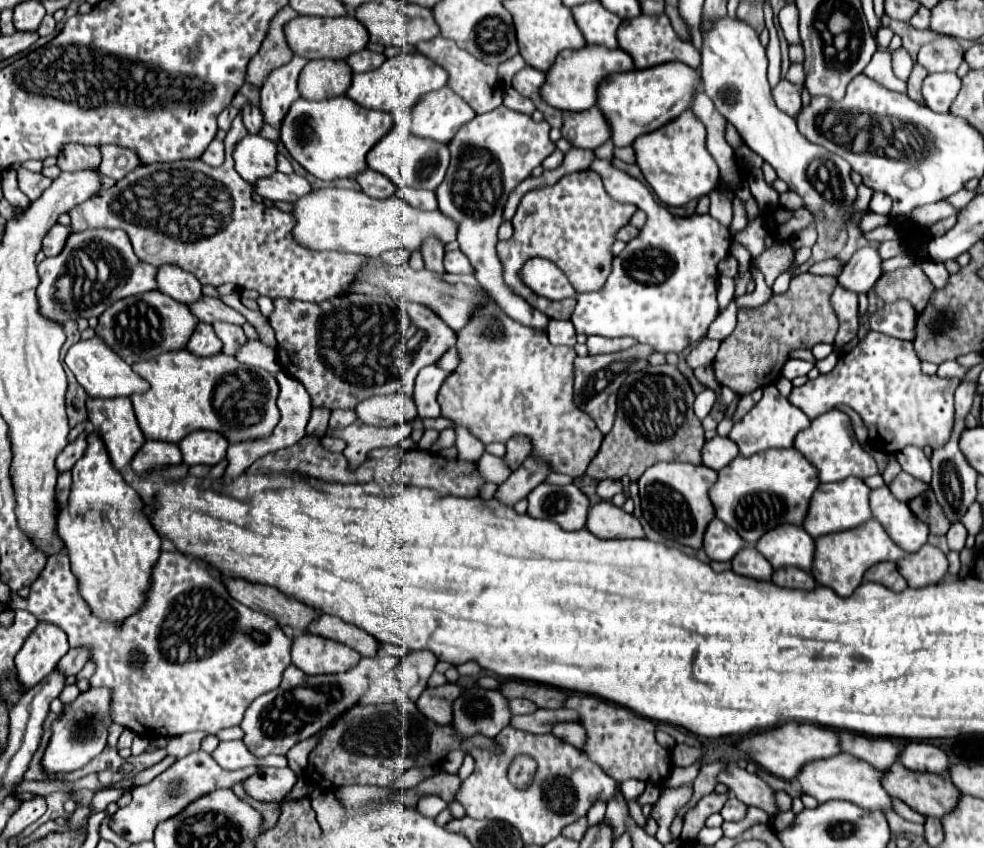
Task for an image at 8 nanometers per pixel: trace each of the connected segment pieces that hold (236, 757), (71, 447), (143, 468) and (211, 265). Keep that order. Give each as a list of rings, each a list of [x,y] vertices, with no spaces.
[[[222,741],[218,745],[218,749],[212,753],[212,757],[216,759],[216,763],[222,767],[222,769],[230,769],[230,771],[236,771],[236,769],[244,769],[244,767],[286,767],[288,761],[286,757],[280,757],[280,755],[270,755],[270,757],[254,757],[244,741]]]
[[[80,433],[72,443],[68,443],[68,445],[60,451],[60,455],[56,457],[56,467],[58,467],[60,471],[72,469],[74,463],[84,455],[86,445],[88,445],[88,443],[86,443],[86,433]]]
[[[150,439],[142,445],[142,449],[130,461],[136,473],[146,473],[148,469],[154,469],[154,467],[178,465],[178,463],[182,463],[178,445],[166,445],[164,441],[150,441]]]
[[[238,113],[236,119],[232,121],[232,129],[230,133],[226,135],[224,139],[224,145],[226,145],[226,161],[220,165],[220,167],[210,167],[206,165],[204,161],[196,159],[196,161],[174,161],[174,163],[154,163],[154,165],[146,165],[146,167],[138,167],[134,169],[132,173],[128,173],[124,179],[120,179],[112,189],[106,189],[106,191],[100,191],[98,197],[90,197],[88,201],[84,201],[82,205],[74,207],[70,211],[70,217],[72,217],[72,231],[82,231],[82,229],[122,229],[126,231],[126,235],[130,237],[130,243],[134,247],[134,253],[138,255],[140,261],[146,261],[154,267],[160,267],[164,263],[170,263],[170,265],[176,265],[188,273],[194,273],[194,277],[198,277],[198,281],[202,285],[222,285],[222,283],[232,283],[232,285],[238,285],[240,289],[256,289],[260,295],[266,295],[270,299],[274,297],[290,297],[290,299],[300,299],[300,301],[310,301],[310,303],[322,303],[322,301],[330,301],[334,297],[340,297],[340,295],[346,295],[350,285],[356,281],[358,273],[368,267],[368,269],[380,269],[382,263],[380,259],[370,259],[370,257],[362,257],[362,255],[350,255],[350,253],[338,253],[338,251],[314,251],[314,249],[306,249],[304,245],[298,245],[298,241],[294,241],[294,235],[292,235],[292,229],[294,229],[294,217],[290,213],[284,213],[280,211],[278,207],[266,207],[264,203],[256,203],[252,199],[252,187],[250,183],[246,183],[238,171],[234,169],[234,159],[232,159],[232,153],[234,153],[234,147],[236,143],[246,137],[246,127],[242,123],[242,115]]]

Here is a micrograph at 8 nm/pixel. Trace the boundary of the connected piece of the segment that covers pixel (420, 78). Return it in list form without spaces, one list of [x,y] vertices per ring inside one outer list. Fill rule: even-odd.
[[[414,51],[414,53],[402,53],[398,57],[386,59],[382,67],[366,73],[356,73],[352,77],[352,85],[346,91],[346,97],[356,101],[358,105],[364,105],[366,109],[380,109],[393,116],[394,121],[407,121],[412,116],[412,109],[416,101],[430,91],[446,87],[446,71],[430,61],[426,55]]]

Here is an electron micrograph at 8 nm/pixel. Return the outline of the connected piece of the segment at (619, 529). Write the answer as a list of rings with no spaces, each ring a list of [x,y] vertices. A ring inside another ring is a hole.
[[[602,501],[590,509],[586,529],[600,539],[644,537],[640,521],[610,501]]]

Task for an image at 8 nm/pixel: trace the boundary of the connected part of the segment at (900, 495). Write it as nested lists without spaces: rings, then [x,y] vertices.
[[[904,471],[890,483],[890,491],[902,503],[908,503],[910,497],[918,497],[918,493],[926,493],[926,489],[930,489],[930,485],[926,485],[926,483],[914,479],[914,477],[910,477]]]

